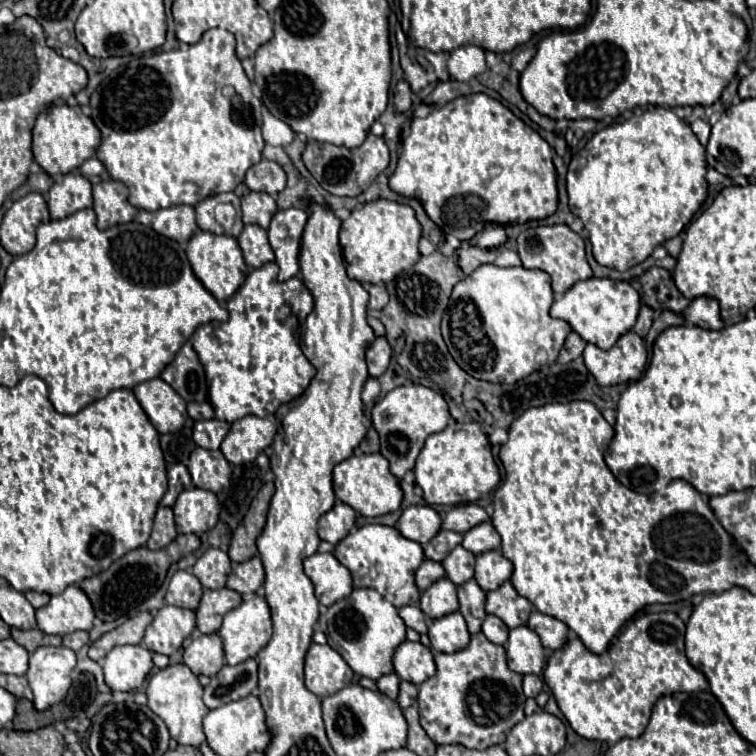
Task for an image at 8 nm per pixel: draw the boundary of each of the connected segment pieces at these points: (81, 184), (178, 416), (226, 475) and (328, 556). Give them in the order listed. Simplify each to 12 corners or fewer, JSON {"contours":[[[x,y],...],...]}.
{"contours":[[[67,173],[49,189],[51,219],[93,205],[91,183]],[[161,377],[133,393],[159,433],[175,433],[185,399]],[[197,447],[187,467],[199,489],[229,485],[231,465],[221,451]],[[333,553],[305,559],[321,605],[353,591],[351,573]]]}

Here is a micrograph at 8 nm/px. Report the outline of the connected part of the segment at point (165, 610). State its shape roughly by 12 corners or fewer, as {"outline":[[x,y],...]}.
{"outline":[[165,605],[145,631],[149,651],[171,655],[195,629],[191,609]]}

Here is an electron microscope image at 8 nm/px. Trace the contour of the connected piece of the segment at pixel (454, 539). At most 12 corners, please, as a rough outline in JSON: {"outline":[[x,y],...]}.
{"outline":[[441,529],[427,545],[425,557],[443,561],[461,543],[461,533]]}

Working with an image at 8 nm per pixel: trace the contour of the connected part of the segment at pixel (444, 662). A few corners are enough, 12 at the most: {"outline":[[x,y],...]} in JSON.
{"outline":[[503,645],[435,653],[419,715],[437,745],[503,745],[525,707]]}

